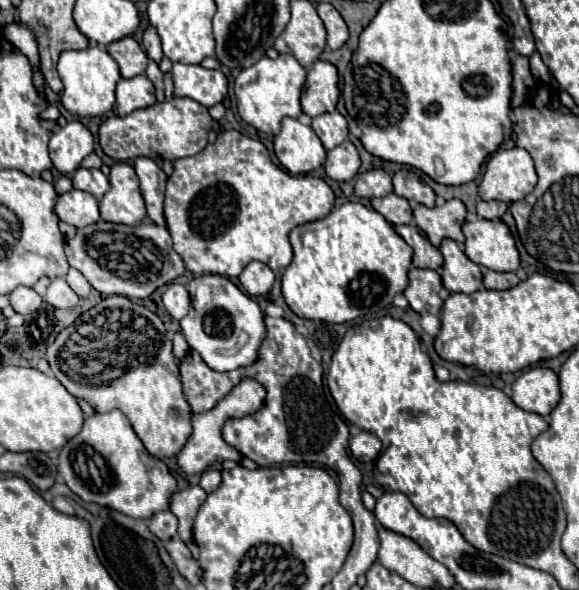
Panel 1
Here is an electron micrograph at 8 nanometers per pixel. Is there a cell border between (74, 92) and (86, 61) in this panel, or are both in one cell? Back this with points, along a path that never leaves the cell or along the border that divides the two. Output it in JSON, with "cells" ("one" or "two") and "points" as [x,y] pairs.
{"cells":"one","points":[[74,75]]}

